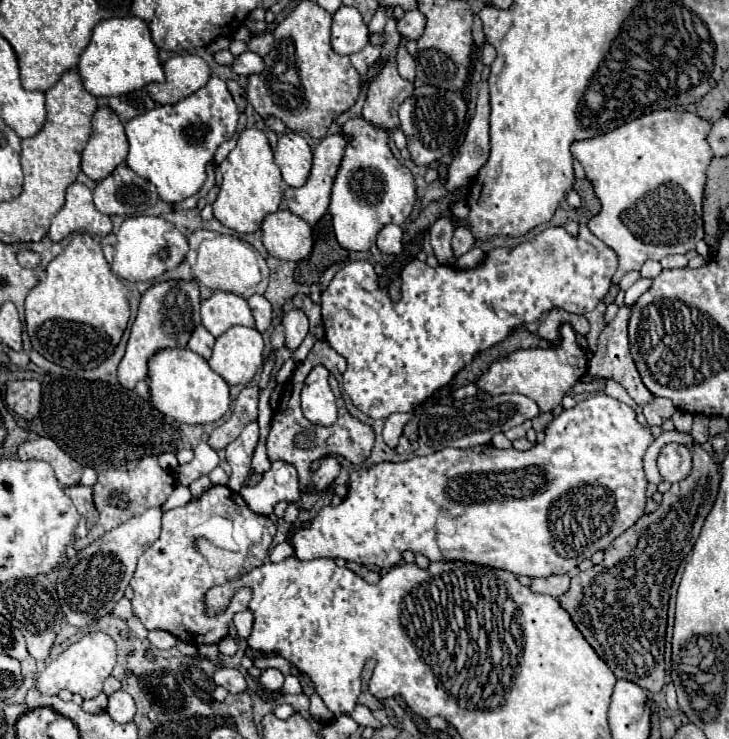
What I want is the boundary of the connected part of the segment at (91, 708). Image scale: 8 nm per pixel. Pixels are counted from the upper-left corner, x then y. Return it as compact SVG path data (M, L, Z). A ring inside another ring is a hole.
M101 692L97 697L89 700L84 700L82 708L84 711L91 714L101 713L106 710L108 705L108 697Z

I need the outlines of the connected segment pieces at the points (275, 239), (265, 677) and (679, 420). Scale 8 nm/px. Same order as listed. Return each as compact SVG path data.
M279 209L265 217L263 225L263 245L267 251L283 261L301 261L311 253L313 229L299 215L289 209Z
M267 669L261 677L261 685L269 691L278 691L282 688L285 676L277 669Z
M677 411L671 419L673 419L675 429L677 429L679 433L689 433L689 431L691 431L691 423L693 423L693 415L691 415L691 413Z

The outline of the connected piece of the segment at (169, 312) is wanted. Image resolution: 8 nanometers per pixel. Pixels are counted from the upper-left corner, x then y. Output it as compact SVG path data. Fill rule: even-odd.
M165 281L153 285L149 291L143 293L137 319L131 327L127 351L117 367L119 383L125 389L135 389L137 381L147 379L147 363L155 353L163 349L187 347L193 329L201 323L199 303L199 287L195 281Z

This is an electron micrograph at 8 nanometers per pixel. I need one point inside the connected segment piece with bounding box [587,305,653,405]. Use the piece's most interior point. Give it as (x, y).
(612, 360)

